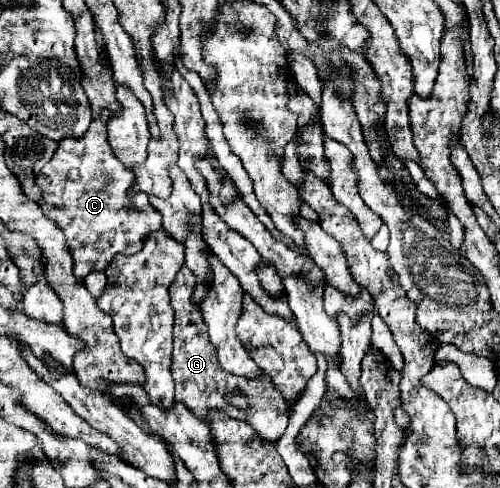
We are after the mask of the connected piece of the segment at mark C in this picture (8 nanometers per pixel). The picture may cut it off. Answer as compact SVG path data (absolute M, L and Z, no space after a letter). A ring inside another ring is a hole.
M103 114L89 124L81 140L61 140L51 162L37 178L37 186L43 190L39 204L45 216L55 220L65 232L77 278L85 278L95 270L105 270L115 254L139 252L145 236L161 228L161 214L149 204L149 198L145 194L127 194L135 184L135 174L113 156L105 128L107 116Z

